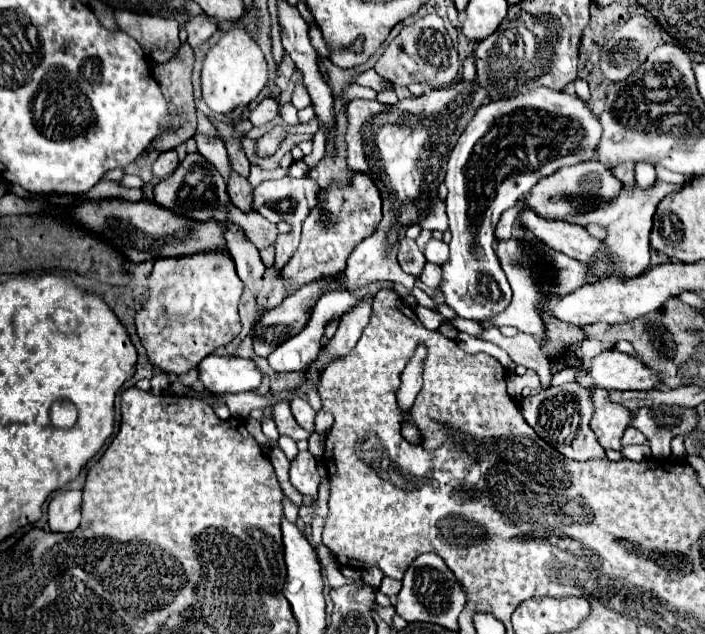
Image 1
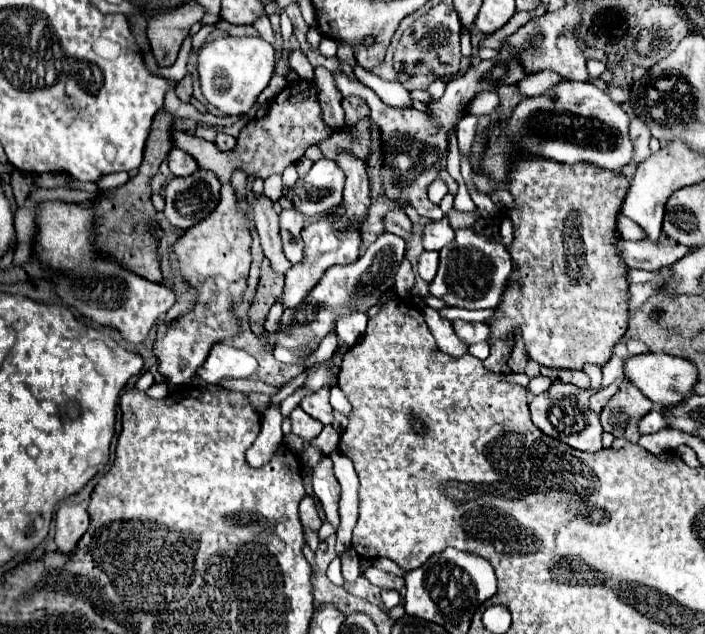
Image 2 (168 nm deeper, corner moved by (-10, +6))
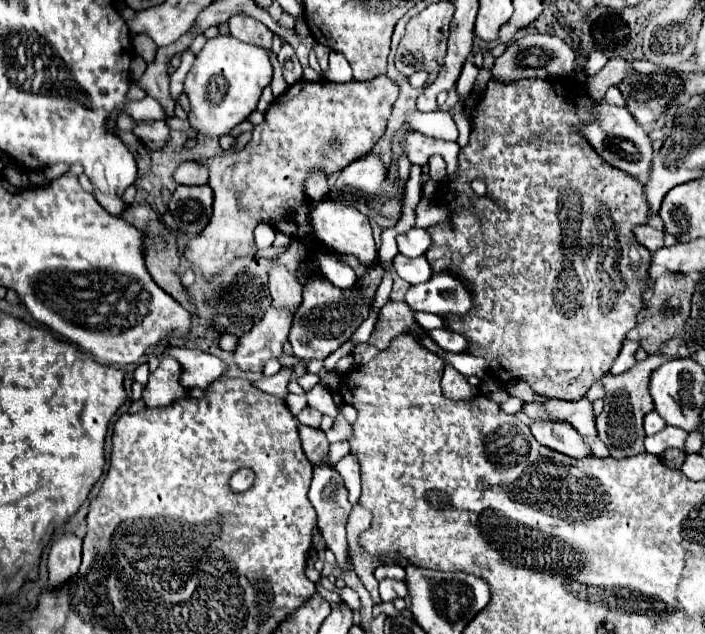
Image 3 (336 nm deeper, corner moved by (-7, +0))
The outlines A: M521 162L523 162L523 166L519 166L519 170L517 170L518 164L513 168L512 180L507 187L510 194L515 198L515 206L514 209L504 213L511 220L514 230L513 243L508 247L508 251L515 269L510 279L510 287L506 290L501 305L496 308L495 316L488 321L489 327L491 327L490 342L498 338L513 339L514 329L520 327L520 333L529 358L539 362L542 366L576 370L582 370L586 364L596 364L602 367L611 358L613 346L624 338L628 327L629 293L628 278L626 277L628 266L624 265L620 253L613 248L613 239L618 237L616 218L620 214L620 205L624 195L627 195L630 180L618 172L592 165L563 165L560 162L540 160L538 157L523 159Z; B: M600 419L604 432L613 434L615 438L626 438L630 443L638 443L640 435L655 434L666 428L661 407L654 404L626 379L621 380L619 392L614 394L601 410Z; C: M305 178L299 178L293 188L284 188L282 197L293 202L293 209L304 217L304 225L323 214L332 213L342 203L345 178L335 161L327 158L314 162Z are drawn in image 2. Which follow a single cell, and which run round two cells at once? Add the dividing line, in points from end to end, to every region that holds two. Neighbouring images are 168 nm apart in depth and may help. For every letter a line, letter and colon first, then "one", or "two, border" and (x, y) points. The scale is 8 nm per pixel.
A: one
B: two, border (656, 405), (637, 423), (639, 435)
C: one

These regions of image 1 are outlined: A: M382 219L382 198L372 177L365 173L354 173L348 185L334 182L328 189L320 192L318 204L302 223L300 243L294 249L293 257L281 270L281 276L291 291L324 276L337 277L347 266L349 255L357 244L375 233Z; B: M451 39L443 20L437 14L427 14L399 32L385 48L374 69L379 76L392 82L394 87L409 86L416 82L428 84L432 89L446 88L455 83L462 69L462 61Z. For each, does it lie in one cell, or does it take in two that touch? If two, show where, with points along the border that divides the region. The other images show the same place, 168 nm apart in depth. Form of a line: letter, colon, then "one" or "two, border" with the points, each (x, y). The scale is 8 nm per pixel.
A: one
B: one

